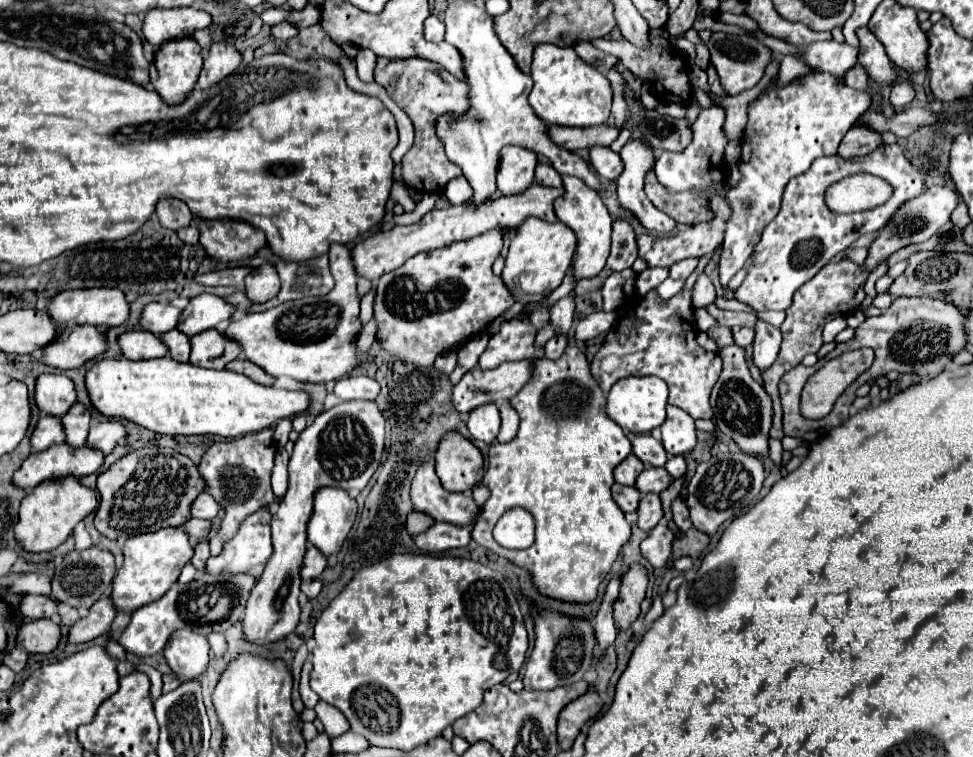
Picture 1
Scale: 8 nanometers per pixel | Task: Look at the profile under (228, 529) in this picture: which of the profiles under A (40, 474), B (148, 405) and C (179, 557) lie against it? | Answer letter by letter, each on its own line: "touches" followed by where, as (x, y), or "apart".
A: apart
B: touches (245, 434)
C: apart

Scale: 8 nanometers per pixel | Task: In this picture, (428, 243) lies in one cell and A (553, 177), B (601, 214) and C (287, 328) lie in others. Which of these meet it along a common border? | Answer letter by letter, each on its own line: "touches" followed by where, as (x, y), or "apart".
A: touches (547, 186)
B: touches (554, 203)
C: touches (352, 262)

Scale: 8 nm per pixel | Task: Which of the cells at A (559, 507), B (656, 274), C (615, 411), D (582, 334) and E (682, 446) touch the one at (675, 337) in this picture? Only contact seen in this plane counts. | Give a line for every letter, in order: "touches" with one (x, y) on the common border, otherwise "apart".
A: touches (595, 380)
B: touches (645, 294)
C: touches (644, 375)
D: touches (613, 324)
E: touches (682, 409)

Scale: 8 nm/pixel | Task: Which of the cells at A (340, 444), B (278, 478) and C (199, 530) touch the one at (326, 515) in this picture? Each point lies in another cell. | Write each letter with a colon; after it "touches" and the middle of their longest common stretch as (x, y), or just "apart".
A: touches (313, 502)
B: apart
C: apart

